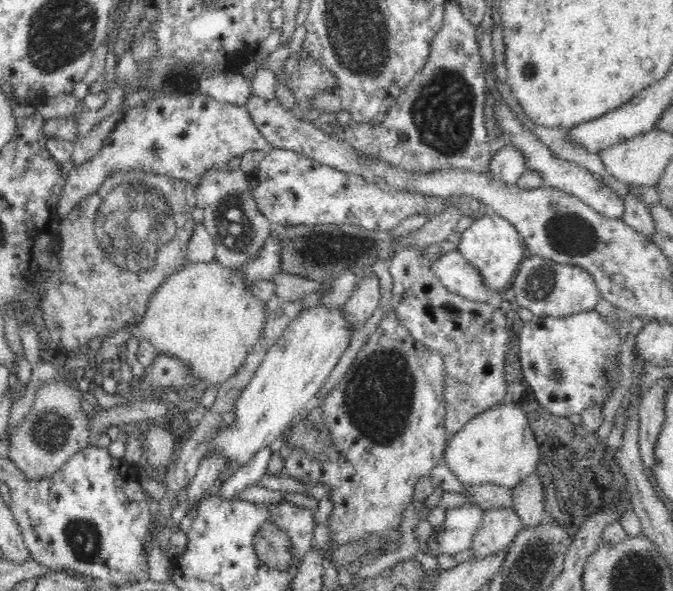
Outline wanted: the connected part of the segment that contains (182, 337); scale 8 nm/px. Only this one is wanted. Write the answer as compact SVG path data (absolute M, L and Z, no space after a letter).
M216 260L185 263L170 274L151 297L145 318L139 323L140 338L149 341L160 353L178 358L196 379L208 386L221 386L242 368L250 350L260 342L268 318L264 309L266 303L246 289L238 274L237 269L222 266Z

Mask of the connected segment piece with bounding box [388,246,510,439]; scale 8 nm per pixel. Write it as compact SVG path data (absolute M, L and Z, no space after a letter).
M408 246L394 255L388 262L392 278L391 309L398 315L398 321L406 327L414 341L422 344L432 352L444 355L444 394L446 401L445 430L448 439L458 430L462 430L472 418L485 410L507 401L506 358L510 333L506 330L507 319L502 312L504 308L494 308L490 304L478 304L476 301L450 293L440 279L431 271L435 260L426 259L421 252L426 246Z

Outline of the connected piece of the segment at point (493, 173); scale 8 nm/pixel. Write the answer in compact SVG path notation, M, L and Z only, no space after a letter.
M503 144L490 159L487 170L490 178L501 180L509 185L515 182L527 171L524 155L513 144Z

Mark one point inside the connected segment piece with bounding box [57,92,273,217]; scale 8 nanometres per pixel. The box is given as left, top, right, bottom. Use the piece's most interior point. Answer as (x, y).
(182, 136)

